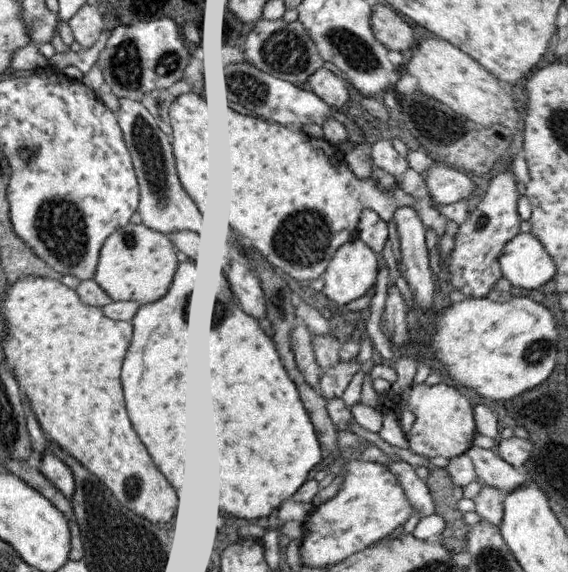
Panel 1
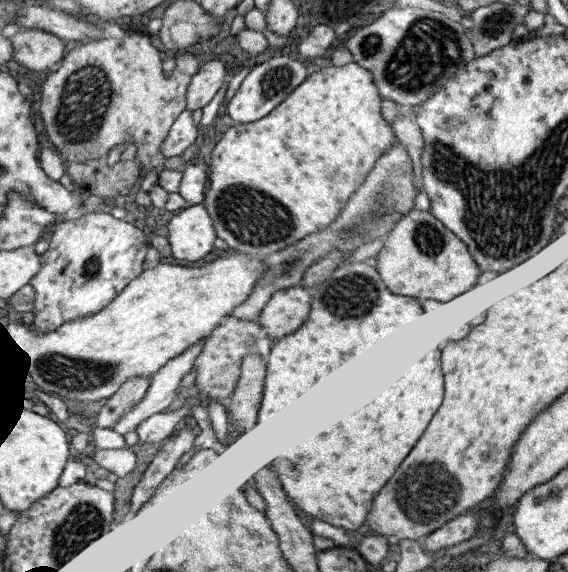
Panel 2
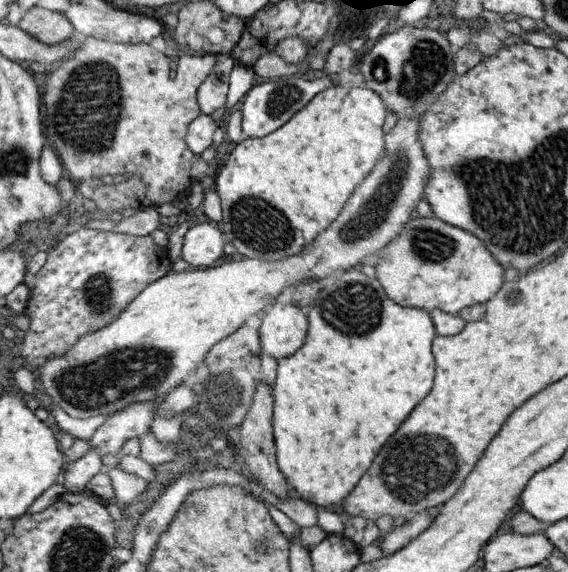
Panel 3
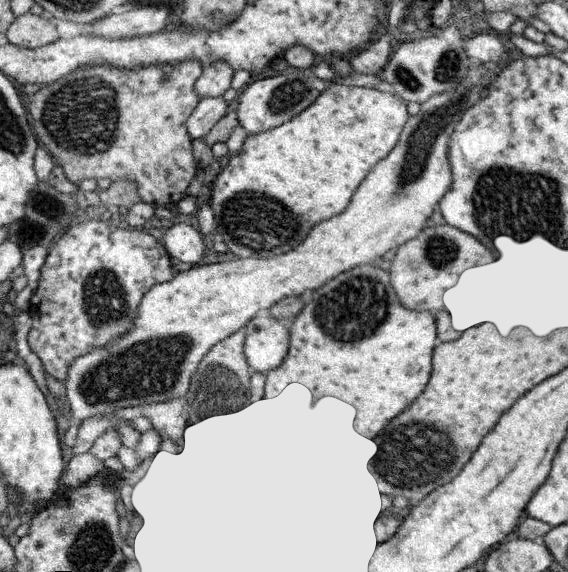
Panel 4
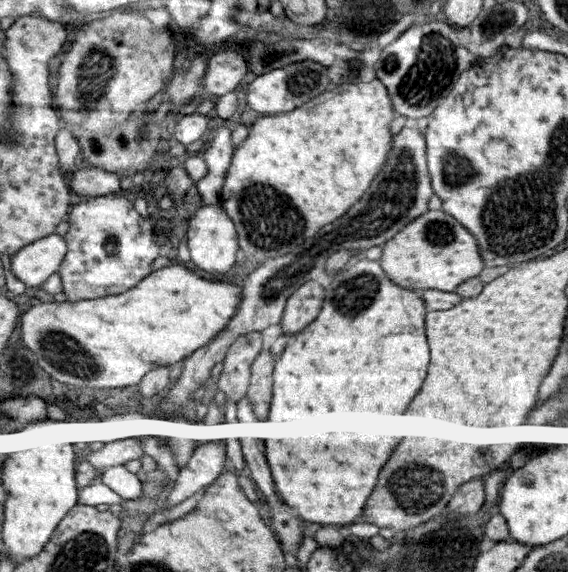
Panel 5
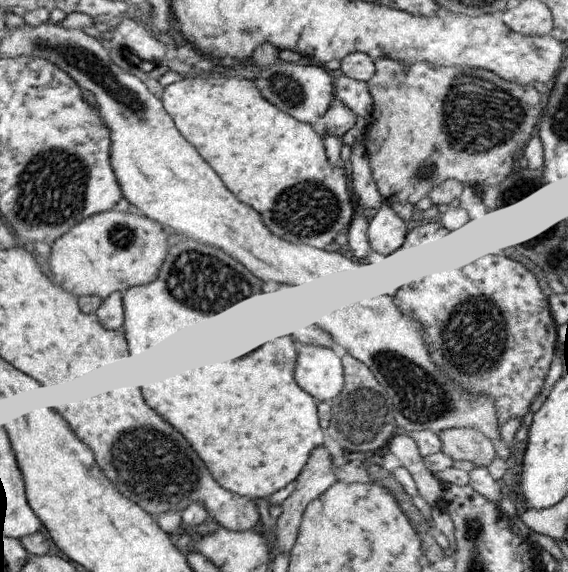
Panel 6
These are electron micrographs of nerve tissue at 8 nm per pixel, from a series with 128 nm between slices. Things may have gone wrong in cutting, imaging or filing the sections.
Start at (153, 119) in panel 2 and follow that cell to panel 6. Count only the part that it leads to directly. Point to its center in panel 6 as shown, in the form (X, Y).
(431, 124)

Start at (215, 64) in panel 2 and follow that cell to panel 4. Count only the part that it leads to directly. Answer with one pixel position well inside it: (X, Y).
(218, 79)

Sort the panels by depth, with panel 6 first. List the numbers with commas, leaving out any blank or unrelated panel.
6, 4, 3, 2, 5, 1

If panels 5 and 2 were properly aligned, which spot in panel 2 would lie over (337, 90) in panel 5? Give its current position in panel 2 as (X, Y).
(311, 78)

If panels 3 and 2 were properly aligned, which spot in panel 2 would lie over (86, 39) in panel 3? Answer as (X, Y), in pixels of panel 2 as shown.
(77, 48)

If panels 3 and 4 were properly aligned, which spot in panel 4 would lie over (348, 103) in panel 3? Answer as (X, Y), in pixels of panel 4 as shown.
(366, 101)

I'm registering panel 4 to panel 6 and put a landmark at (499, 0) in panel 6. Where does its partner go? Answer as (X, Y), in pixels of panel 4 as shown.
(61, 12)

